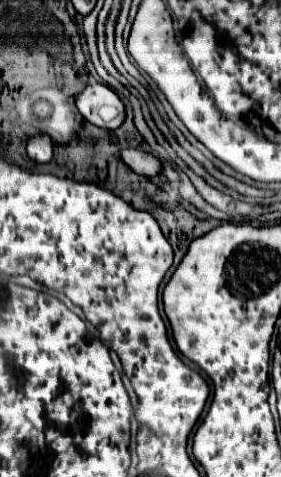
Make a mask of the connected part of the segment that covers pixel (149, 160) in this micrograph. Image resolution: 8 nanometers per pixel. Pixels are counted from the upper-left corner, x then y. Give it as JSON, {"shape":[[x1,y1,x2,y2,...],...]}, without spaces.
{"shape":[[124,148,120,152,120,158,122,162,132,168,134,172,138,174,144,174,144,176,156,176,160,172,160,160,156,160,152,154,148,152,142,152,142,150,136,150,136,148]]}

